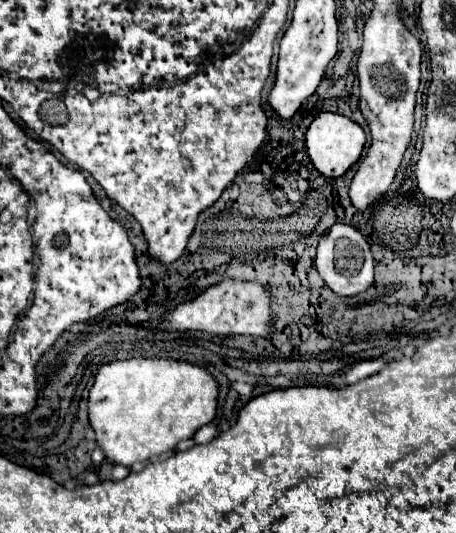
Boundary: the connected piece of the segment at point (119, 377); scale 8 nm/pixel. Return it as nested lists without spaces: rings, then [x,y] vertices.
[[[130,358],[130,360],[112,360],[104,364],[96,382],[90,390],[88,410],[90,426],[96,432],[96,442],[104,448],[104,454],[114,464],[132,466],[134,462],[144,462],[156,458],[168,450],[174,450],[180,440],[188,440],[194,432],[210,424],[216,416],[218,406],[218,382],[204,368],[172,358]]]

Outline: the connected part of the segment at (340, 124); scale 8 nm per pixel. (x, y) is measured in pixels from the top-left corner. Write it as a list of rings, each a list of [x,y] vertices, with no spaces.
[[[322,112],[320,116],[316,116],[304,136],[304,146],[314,168],[326,178],[342,176],[360,158],[364,142],[366,142],[364,130],[350,118],[336,112]]]

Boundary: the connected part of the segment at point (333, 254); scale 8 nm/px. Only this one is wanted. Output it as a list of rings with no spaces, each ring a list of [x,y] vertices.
[[[334,224],[328,234],[320,238],[316,268],[330,290],[338,296],[354,296],[374,284],[374,258],[366,238],[348,224]]]

